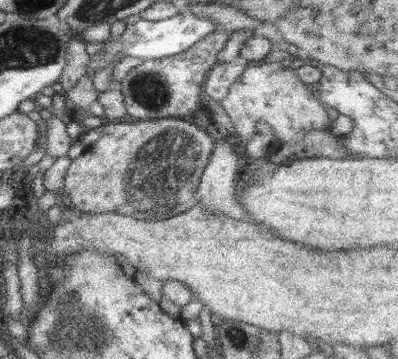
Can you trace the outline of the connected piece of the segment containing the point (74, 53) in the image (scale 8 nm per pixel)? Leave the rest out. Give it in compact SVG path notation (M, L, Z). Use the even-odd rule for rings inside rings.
M73 35L69 39L69 45L67 45L67 63L63 67L63 73L61 73L59 80L59 84L61 84L61 88L64 91L73 87L86 74L87 66L91 62L91 56L85 49L86 43L86 41L78 40Z

